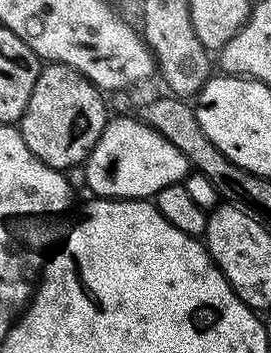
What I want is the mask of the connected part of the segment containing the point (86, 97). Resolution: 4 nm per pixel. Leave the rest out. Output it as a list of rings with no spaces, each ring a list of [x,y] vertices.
[[[59,62],[43,65],[20,123],[24,144],[28,144],[32,156],[48,164],[48,168],[63,172],[84,163],[108,121],[106,102],[102,98],[105,98],[103,91],[76,72],[76,68]]]

